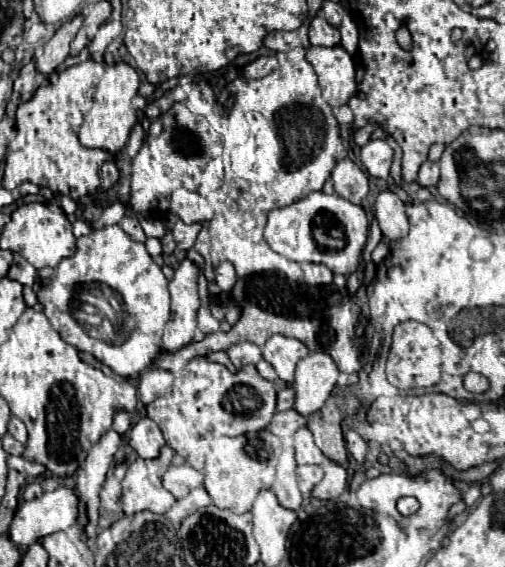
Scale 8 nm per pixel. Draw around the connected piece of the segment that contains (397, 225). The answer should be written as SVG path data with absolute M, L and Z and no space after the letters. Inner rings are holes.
M391 189L379 193L375 203L375 219L379 221L383 235L389 239L401 239L409 231L405 203Z

